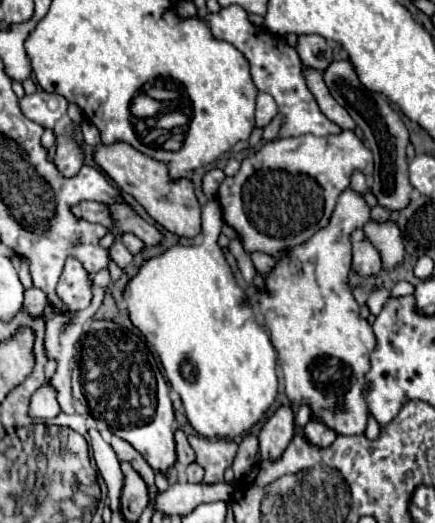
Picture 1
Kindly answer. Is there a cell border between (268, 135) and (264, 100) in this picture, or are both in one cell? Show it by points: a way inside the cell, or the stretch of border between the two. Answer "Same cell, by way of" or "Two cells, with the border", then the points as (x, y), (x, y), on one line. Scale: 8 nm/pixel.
Two cells, with the border (263, 128), (265, 128), (273, 120), (273, 117), (275, 117), (275, 115), (278, 112)

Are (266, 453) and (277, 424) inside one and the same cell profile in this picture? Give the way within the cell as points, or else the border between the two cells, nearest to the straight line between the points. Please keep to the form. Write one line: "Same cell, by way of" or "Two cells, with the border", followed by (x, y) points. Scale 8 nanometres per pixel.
Same cell, by way of (265, 452)

